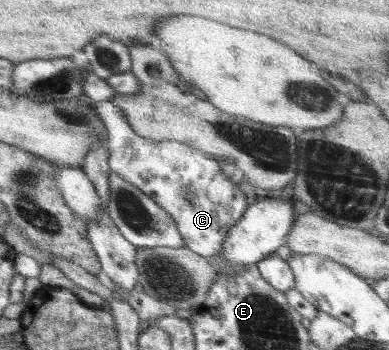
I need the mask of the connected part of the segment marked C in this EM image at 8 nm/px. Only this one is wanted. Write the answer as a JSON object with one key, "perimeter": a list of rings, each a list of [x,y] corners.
{"perimeter":[[[109,101],[92,103],[106,130],[108,166],[155,200],[175,219],[185,247],[209,260],[221,253],[221,243],[250,203],[238,184],[222,173],[220,161],[191,145],[173,140],[143,138],[127,123],[121,107]]]}

